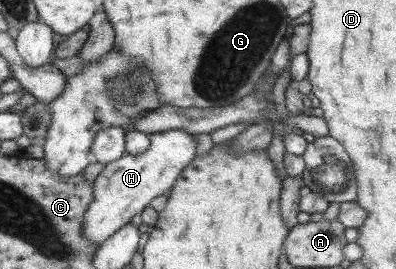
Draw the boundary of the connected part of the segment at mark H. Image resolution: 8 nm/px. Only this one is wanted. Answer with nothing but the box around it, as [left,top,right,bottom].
[83,129,196,246]

